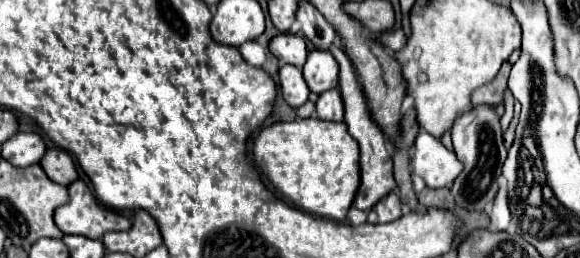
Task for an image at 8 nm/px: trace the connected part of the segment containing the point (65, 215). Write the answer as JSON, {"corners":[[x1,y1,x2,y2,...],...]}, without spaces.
{"corners":[[77,179,69,187,69,203,55,211,55,225,65,235,83,235,101,239,109,231,129,231,131,221,123,215,105,209,91,195,85,181]]}

